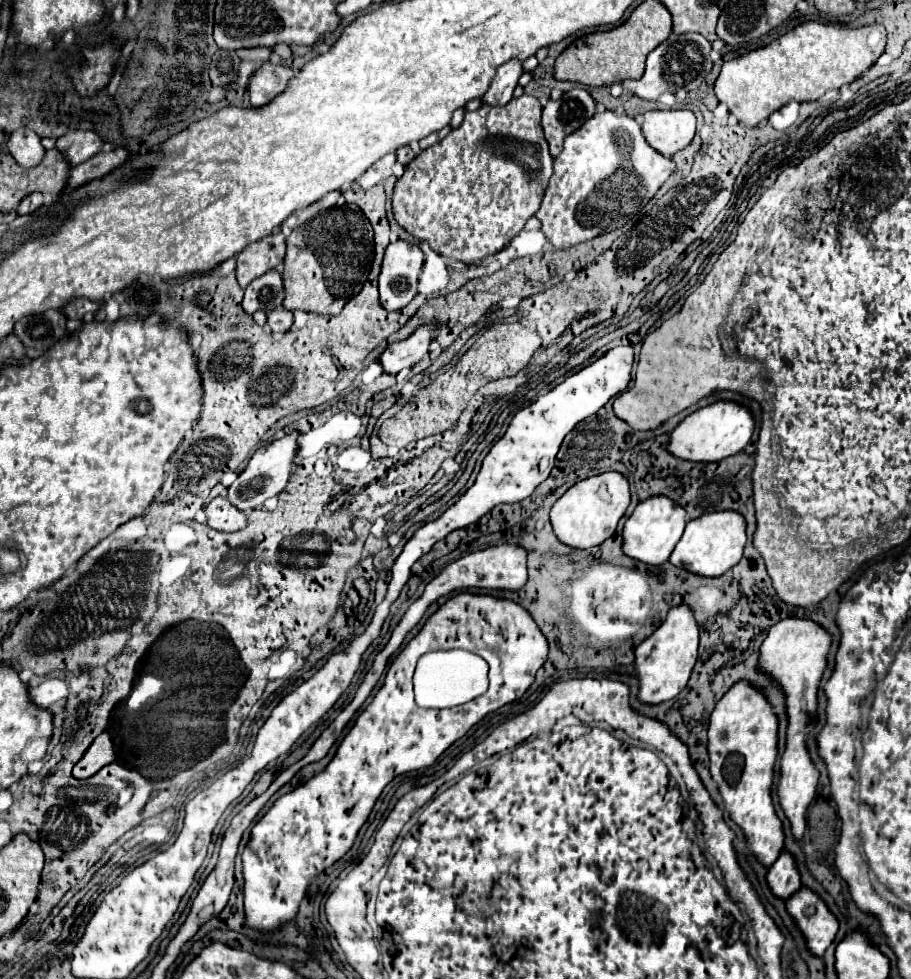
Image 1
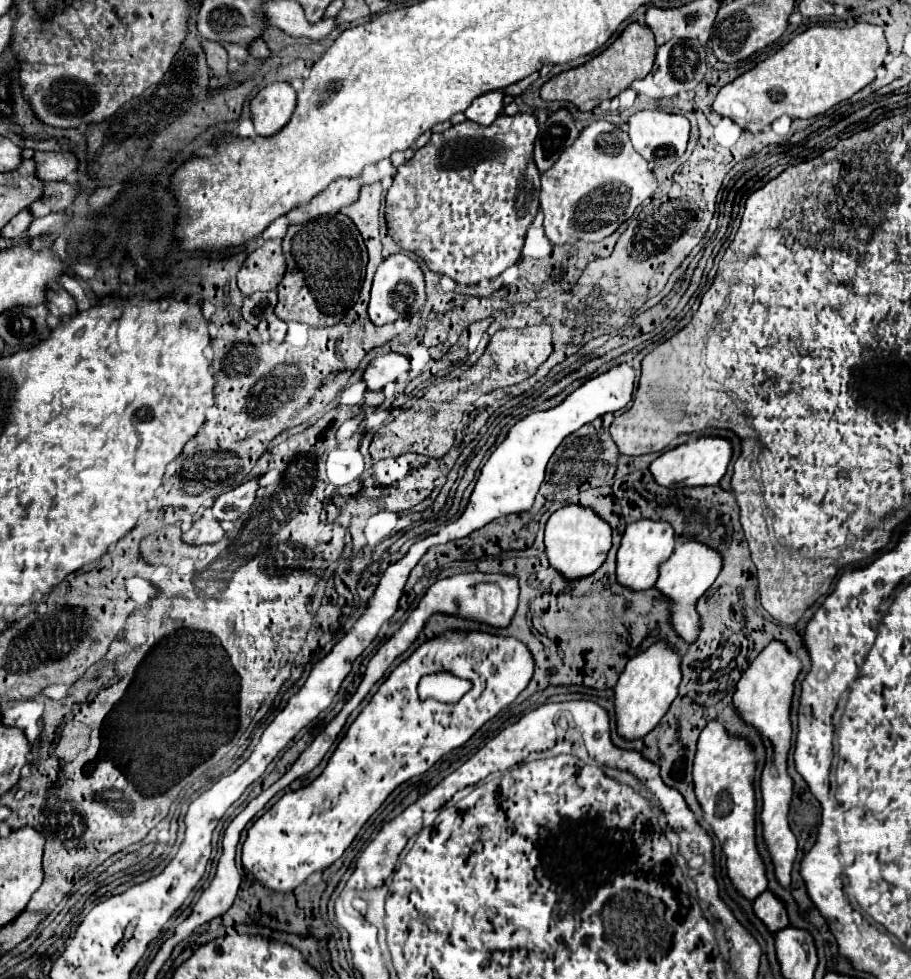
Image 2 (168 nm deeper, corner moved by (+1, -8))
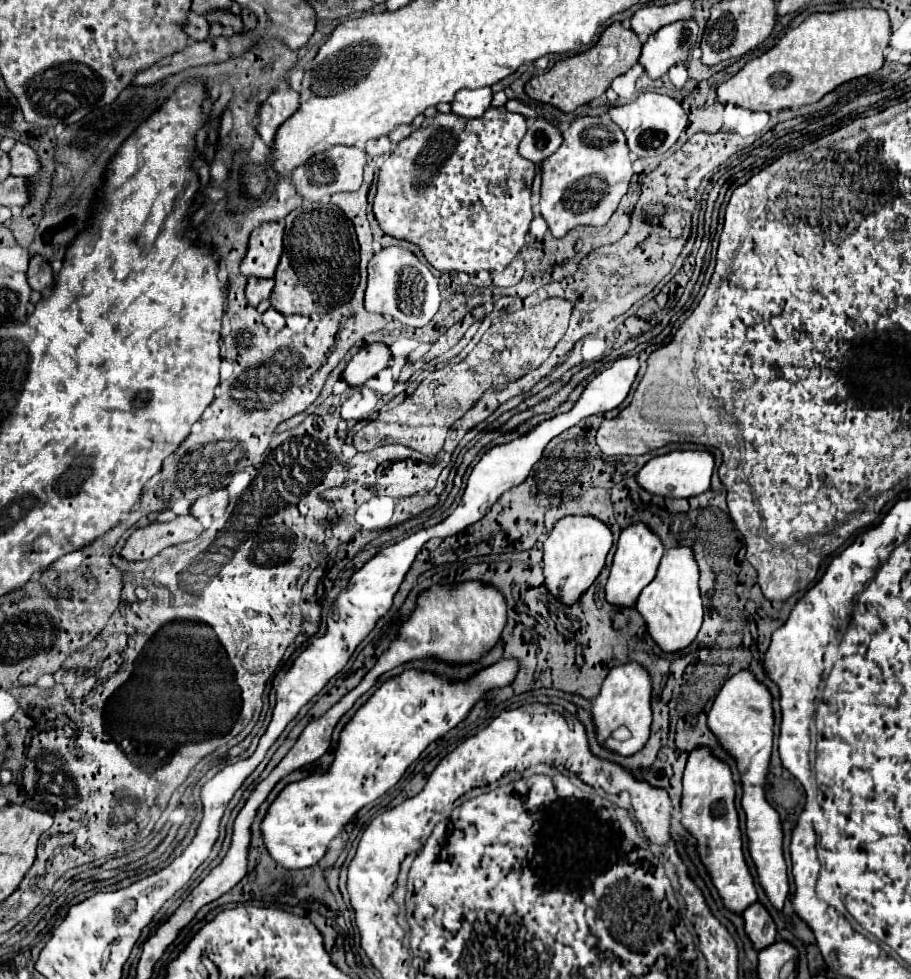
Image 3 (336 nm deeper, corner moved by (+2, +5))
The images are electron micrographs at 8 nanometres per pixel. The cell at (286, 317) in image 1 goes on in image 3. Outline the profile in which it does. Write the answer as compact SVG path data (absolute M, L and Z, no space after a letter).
M270 308L262 314L262 324L270 330L280 330L280 328L284 328L284 316L280 312L276 312L274 308Z

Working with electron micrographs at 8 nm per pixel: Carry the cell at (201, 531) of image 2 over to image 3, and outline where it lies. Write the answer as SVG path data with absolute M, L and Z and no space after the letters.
M190 514L178 516L172 522L164 522L164 524L152 522L130 534L124 548L120 550L120 556L128 562L150 560L166 546L176 546L182 542L196 540L200 532L202 532L200 522Z

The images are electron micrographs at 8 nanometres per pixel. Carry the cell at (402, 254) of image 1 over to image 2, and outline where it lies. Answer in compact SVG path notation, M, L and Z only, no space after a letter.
M403 253L389 255L379 265L375 279L373 279L371 301L369 301L371 321L375 325L385 325L385 323L393 323L397 319L409 319L415 311L421 309L423 301L425 301L425 281L423 281L423 271L421 271L419 263Z

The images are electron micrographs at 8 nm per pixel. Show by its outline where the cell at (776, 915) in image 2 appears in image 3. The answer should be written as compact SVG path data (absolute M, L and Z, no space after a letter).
M760 902L746 908L742 918L744 918L746 936L750 938L754 950L764 950L764 946L770 946L776 942L776 926L768 910Z

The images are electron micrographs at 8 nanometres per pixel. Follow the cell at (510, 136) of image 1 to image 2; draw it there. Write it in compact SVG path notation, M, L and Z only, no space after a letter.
M517 113L517 115L499 115L489 127L477 125L473 121L463 121L459 125L453 125L449 131L445 133L433 133L431 141L423 147L417 149L413 159L403 163L397 169L397 175L393 179L393 185L387 191L387 199L385 199L385 219L387 219L387 229L389 235L393 237L393 241L405 249L405 251L413 251L419 259L423 259L423 263L439 273L439 275L447 275L451 277L455 283L459 285L475 285L481 279L493 279L497 275L501 275L507 267L511 267L519 255L521 255L521 247L523 247L523 239L527 233L527 227L533 223L537 211L539 211L539 191L541 191L541 173L535 167L535 161L531 159L531 151L533 151L533 141L537 137L537 119L529 113Z

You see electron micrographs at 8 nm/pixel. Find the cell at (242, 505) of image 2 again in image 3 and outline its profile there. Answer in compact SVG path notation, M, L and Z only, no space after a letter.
M222 488L222 490L216 490L208 496L202 496L198 498L192 506L190 506L190 514L194 518L202 518L202 516L218 516L226 510L228 506L228 492Z

